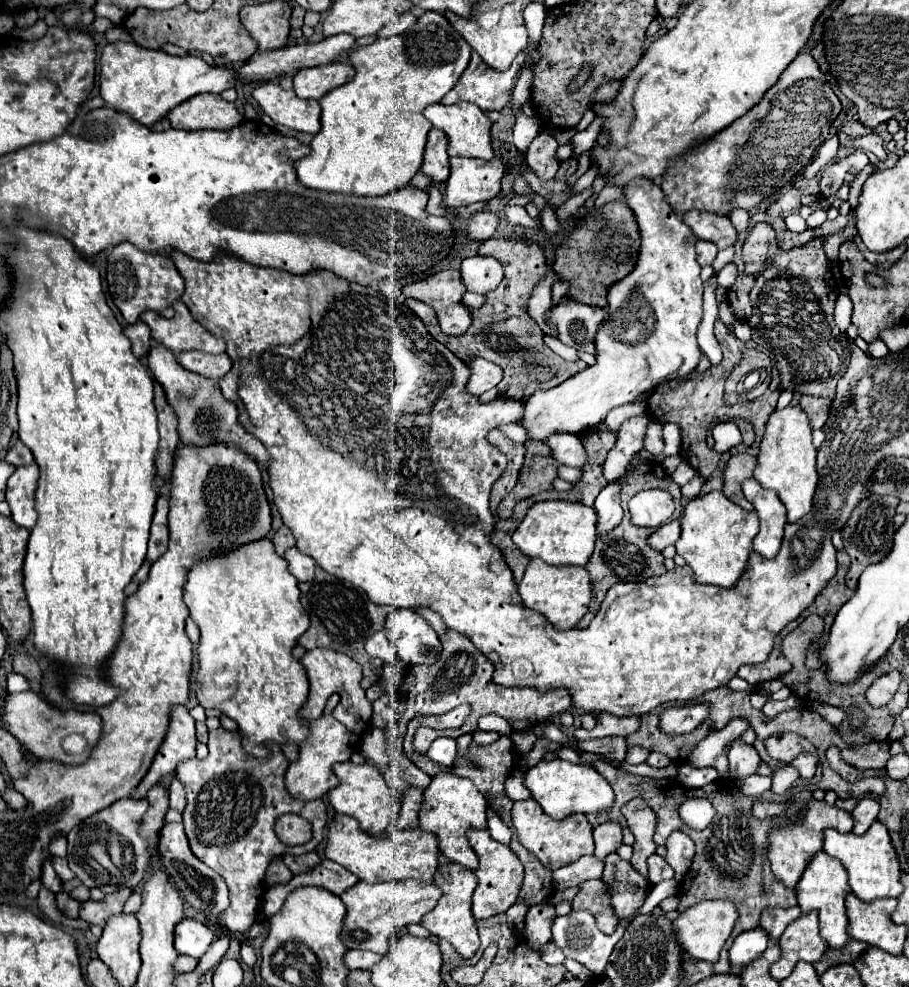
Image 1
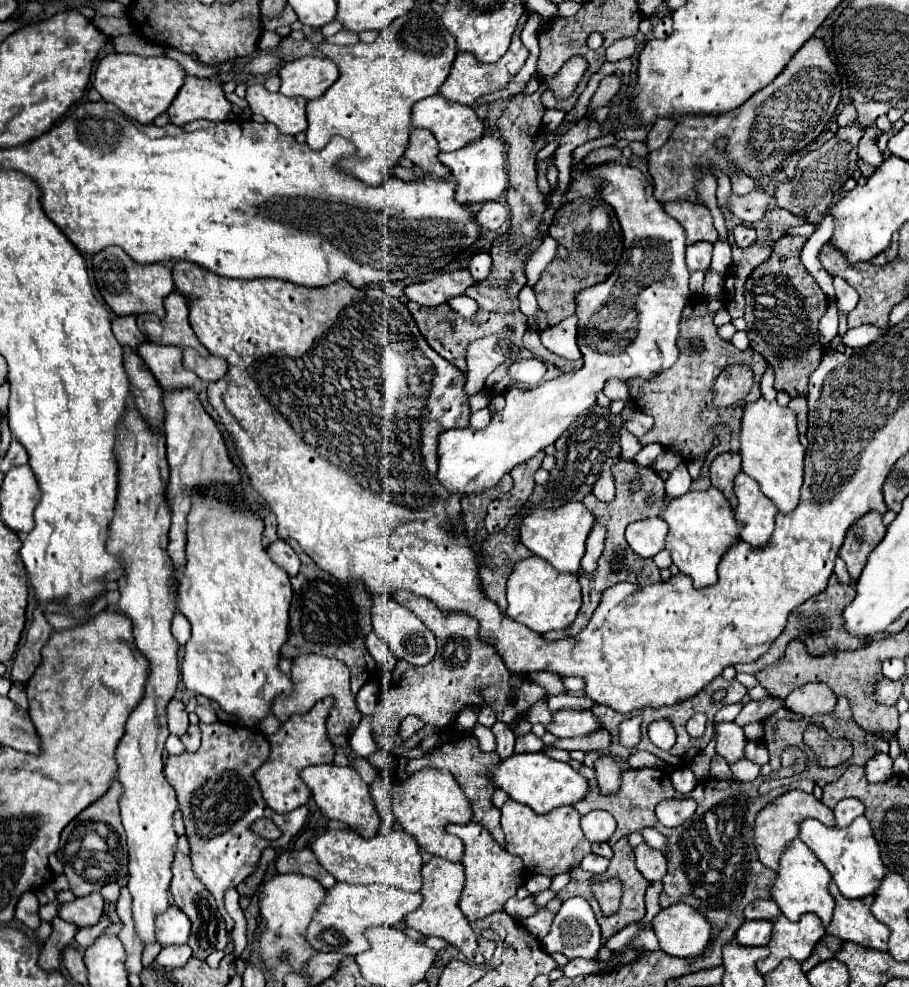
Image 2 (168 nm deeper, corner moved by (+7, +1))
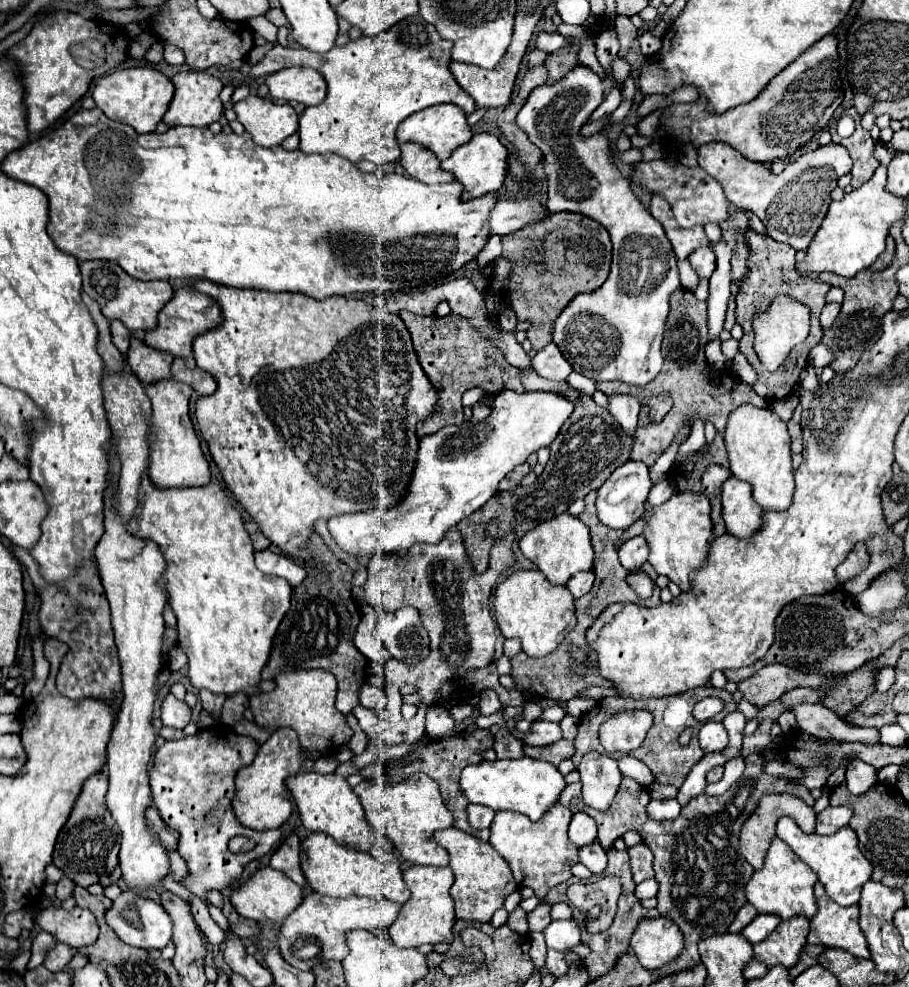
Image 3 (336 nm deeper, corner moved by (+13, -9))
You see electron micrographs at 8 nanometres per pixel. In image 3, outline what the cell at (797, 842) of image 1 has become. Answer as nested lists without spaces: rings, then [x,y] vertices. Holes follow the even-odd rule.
[[[773,793],[773,795],[761,797],[761,801],[759,801],[759,805],[755,807],[753,815],[747,817],[747,821],[743,823],[741,833],[739,833],[739,853],[751,863],[753,869],[761,867],[761,863],[763,863],[763,859],[765,859],[765,851],[769,849],[769,843],[771,843],[771,839],[775,837],[775,823],[777,823],[777,819],[779,819],[781,815],[793,817],[795,823],[801,825],[801,829],[803,829],[805,833],[813,833],[813,831],[815,831],[815,811],[813,811],[813,807],[809,807],[803,799],[793,797],[793,795],[789,795],[789,793],[781,793],[781,795],[775,795],[775,793]]]

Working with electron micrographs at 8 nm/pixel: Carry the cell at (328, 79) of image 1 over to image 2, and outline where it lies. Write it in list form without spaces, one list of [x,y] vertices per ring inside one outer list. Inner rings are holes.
[[[301,57],[279,69],[281,93],[317,99],[339,79],[339,67],[327,57]]]

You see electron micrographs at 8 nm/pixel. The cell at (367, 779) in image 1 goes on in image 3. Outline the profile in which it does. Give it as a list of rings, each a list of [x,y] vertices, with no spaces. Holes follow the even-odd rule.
[[[299,773],[287,779],[287,789],[299,809],[301,823],[307,831],[319,831],[331,835],[337,843],[347,845],[357,851],[371,849],[371,825],[365,819],[359,797],[349,787],[347,779],[341,775],[321,775],[321,773]]]

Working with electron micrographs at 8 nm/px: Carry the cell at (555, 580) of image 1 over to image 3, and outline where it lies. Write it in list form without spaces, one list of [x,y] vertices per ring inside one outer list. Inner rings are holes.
[[[515,571],[495,589],[495,611],[503,637],[519,637],[529,657],[545,657],[553,653],[569,631],[575,629],[575,603],[567,587],[551,585],[541,571]]]

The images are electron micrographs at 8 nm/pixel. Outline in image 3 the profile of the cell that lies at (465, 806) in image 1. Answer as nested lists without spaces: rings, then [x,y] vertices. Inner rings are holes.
[[[413,773],[401,783],[385,783],[377,785],[371,779],[361,781],[355,787],[355,793],[361,799],[365,809],[365,817],[379,837],[387,837],[401,857],[413,865],[437,865],[443,867],[449,863],[449,853],[433,843],[433,831],[447,829],[453,823],[453,815],[445,807],[437,783],[429,779],[425,773]]]

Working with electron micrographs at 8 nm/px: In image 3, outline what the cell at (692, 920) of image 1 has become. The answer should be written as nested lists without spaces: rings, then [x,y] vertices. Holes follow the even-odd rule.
[[[643,917],[633,931],[629,947],[639,963],[653,971],[665,963],[671,963],[679,955],[683,949],[683,935],[679,927],[667,917]]]

